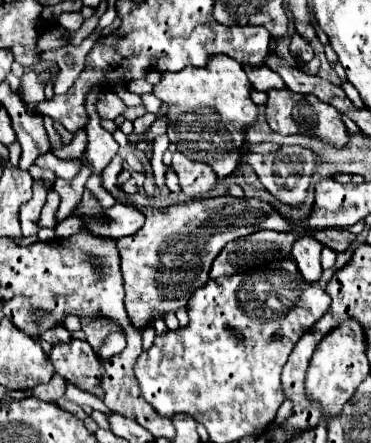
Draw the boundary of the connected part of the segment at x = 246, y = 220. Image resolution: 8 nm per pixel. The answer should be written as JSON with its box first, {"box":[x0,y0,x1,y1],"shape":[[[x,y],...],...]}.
{"box":[116,195,292,329],"shape":[[[232,195],[214,197],[214,199],[194,199],[190,203],[180,203],[170,209],[142,209],[142,213],[146,215],[144,227],[134,235],[116,241],[120,251],[120,267],[124,275],[124,291],[126,291],[124,303],[132,325],[138,329],[150,325],[154,319],[164,317],[168,311],[174,313],[178,307],[186,307],[186,301],[192,295],[192,291],[208,281],[210,265],[226,243],[256,233],[260,229],[288,231],[292,227],[292,223],[280,217],[270,203],[250,197],[236,199]]]}

